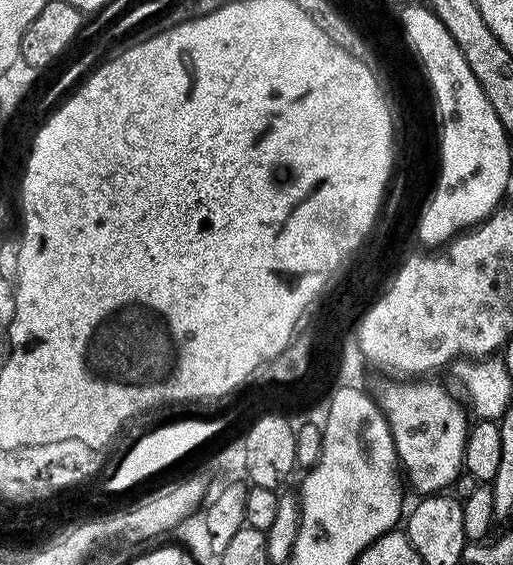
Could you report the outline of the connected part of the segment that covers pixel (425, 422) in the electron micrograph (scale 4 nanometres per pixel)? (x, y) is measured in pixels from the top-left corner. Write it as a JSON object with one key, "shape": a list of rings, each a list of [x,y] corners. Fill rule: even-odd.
{"shape":[[[390,378],[385,382],[376,392],[376,401],[386,415],[409,487],[411,484],[418,494],[438,494],[449,489],[463,475],[466,437],[472,427],[471,421],[466,421],[468,412],[463,401],[454,400],[453,394],[434,378]]]}

